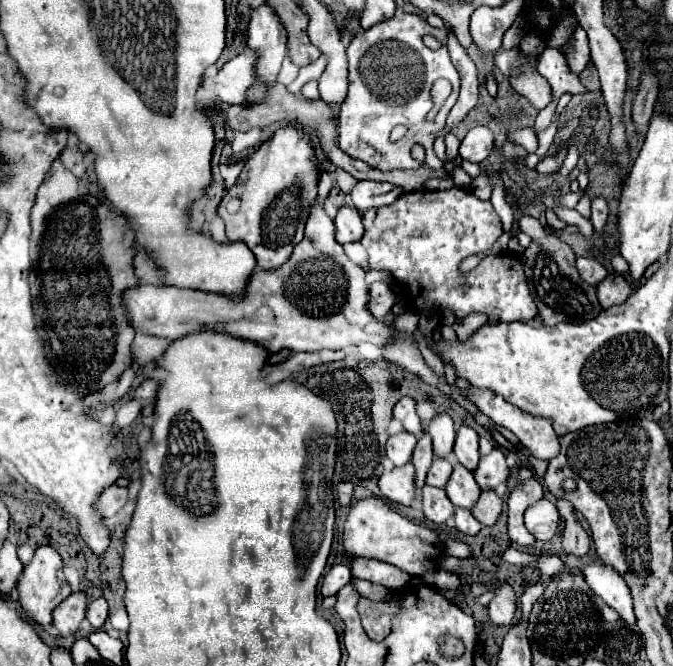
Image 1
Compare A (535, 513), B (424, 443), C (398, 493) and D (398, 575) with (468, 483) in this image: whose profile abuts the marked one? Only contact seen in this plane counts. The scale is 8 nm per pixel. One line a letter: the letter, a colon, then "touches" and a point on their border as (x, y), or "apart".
A: apart
B: apart
C: apart
D: apart

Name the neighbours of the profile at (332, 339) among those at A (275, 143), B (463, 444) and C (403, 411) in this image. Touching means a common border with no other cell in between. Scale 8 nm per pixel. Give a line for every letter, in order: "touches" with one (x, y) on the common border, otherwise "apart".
A: touches (295, 245)
B: apart
C: apart

